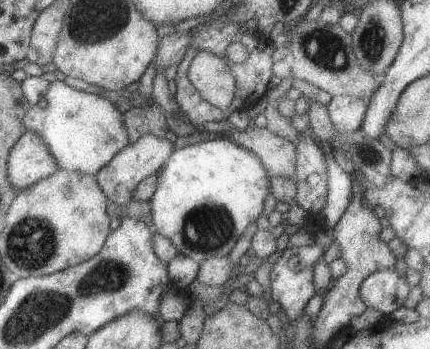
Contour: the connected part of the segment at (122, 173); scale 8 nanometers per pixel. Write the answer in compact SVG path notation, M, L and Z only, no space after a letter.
M143 134L133 144L127 143L105 166L101 166L94 174L99 188L103 191L107 200L118 204L123 209L132 201L133 190L148 174L156 173L164 162L169 158L172 151L172 143L167 139L155 138L150 134Z

